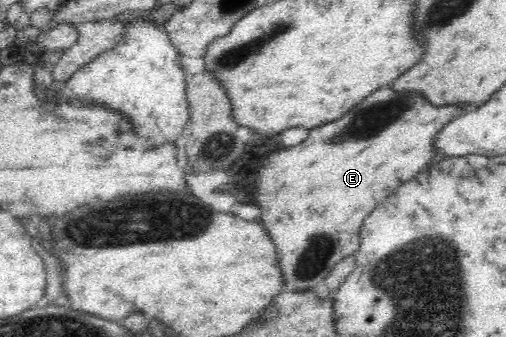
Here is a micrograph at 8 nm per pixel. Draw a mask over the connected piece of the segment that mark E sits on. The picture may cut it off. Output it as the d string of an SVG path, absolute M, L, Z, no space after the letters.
M390 85L380 87L368 99L358 103L350 113L334 123L326 123L310 130L310 137L290 149L270 155L268 163L260 169L252 200L264 211L262 223L266 225L284 273L284 289L316 289L339 262L353 257L361 244L362 221L378 207L382 199L395 193L402 183L414 179L430 165L437 155L434 146L442 128L462 114L464 105L433 106L416 92L400 93Z

